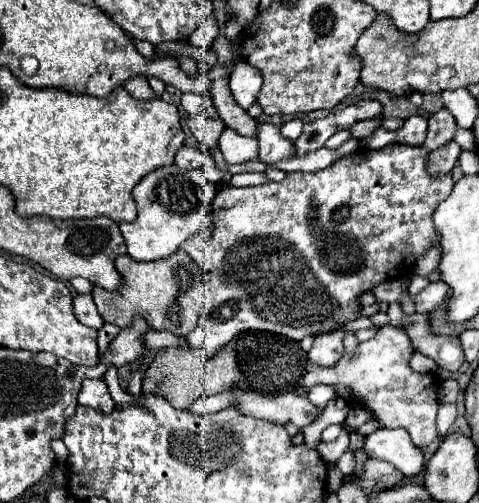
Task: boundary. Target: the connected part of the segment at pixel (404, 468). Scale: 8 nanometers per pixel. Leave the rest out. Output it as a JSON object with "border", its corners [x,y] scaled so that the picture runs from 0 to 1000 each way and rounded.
{"border":[[[785,855],[764,867],[760,895],[768,911],[823,922],[848,950],[864,950],[885,934],[885,903],[843,855]]]}

